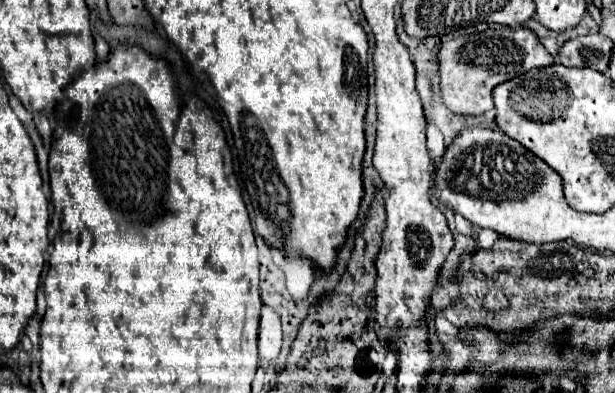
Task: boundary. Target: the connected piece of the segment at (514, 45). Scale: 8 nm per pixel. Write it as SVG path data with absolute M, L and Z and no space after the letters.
M497 26L469 36L459 36L445 42L439 50L439 76L443 102L457 114L485 114L493 110L493 88L505 80L529 72L531 68L543 68L555 64L553 54L545 50L537 34L527 26Z

